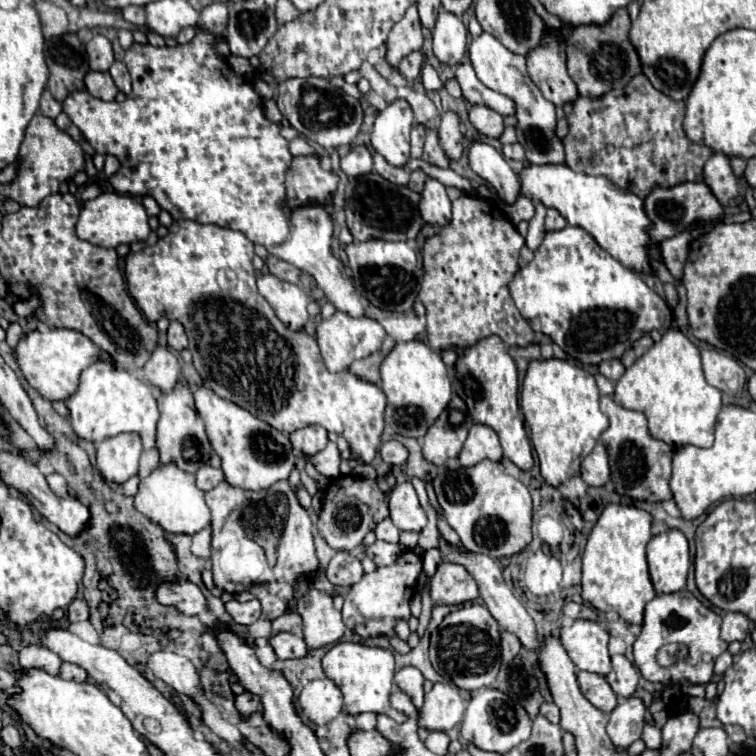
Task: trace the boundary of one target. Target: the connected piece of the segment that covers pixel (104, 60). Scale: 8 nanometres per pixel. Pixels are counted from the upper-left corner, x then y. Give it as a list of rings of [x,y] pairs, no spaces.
[[[96,34],[88,44],[88,60],[90,60],[90,70],[108,70],[114,62],[114,54],[112,54],[112,44],[108,42],[108,38]]]

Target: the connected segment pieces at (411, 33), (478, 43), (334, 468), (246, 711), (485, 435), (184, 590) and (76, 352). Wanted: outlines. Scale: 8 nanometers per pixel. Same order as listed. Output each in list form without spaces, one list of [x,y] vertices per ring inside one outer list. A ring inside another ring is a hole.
[[[416,4],[408,8],[406,16],[394,24],[392,32],[386,40],[386,62],[390,68],[398,68],[402,58],[406,58],[410,52],[422,48],[422,32],[420,32],[420,18],[416,12]]]
[[[482,32],[478,38],[472,38],[468,46],[468,58],[482,84],[486,84],[488,88],[504,96],[510,96],[516,102],[516,118],[518,118],[516,134],[518,134],[518,142],[526,148],[526,160],[530,164],[562,164],[564,148],[554,134],[556,130],[554,104],[544,100],[536,84],[532,84],[526,70],[526,58],[512,54],[492,34],[486,34],[486,32]]]
[[[328,442],[328,446],[322,452],[318,452],[316,456],[308,456],[308,462],[314,464],[318,474],[322,474],[330,480],[340,476],[340,468],[338,468],[340,466],[340,452],[334,442]]]
[[[242,692],[240,696],[236,696],[236,710],[240,712],[240,716],[250,716],[252,712],[258,712],[262,706],[260,706],[260,700],[258,696],[250,694],[250,692]]]
[[[474,424],[464,442],[464,448],[462,448],[458,460],[462,466],[470,468],[470,466],[476,466],[480,460],[500,462],[502,456],[504,456],[504,452],[502,452],[498,434],[484,424]]]
[[[172,580],[172,584],[160,584],[156,588],[156,598],[164,606],[176,606],[186,616],[196,616],[206,610],[206,598],[200,588],[188,580]]]
[[[48,328],[48,330],[32,330],[24,334],[24,338],[14,348],[16,362],[28,380],[28,384],[42,394],[46,400],[66,400],[78,388],[80,372],[98,360],[100,348],[76,330],[66,328]]]

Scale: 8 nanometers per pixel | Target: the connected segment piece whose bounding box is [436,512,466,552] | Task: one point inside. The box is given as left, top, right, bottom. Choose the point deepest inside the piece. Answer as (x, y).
(446, 532)

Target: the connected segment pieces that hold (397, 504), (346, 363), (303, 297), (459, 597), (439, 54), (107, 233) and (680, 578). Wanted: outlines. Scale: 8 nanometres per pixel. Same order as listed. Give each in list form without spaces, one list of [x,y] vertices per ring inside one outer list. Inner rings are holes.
[[[410,482],[396,484],[388,504],[390,504],[390,518],[396,524],[396,528],[420,532],[426,526],[428,522],[426,512],[420,506],[416,490]]]
[[[336,312],[332,318],[322,320],[316,326],[316,340],[318,340],[318,346],[320,346],[322,358],[326,362],[326,368],[330,372],[342,372],[342,370],[350,368],[352,362],[356,362],[360,358],[366,358],[372,352],[380,350],[384,336],[386,336],[386,332],[380,326],[380,322],[376,322],[368,316],[354,318],[354,316],[348,316],[344,312]]]
[[[274,274],[258,276],[258,290],[266,298],[266,302],[274,308],[276,316],[292,330],[304,328],[308,320],[308,294],[298,284],[276,278]]]
[[[442,562],[430,578],[430,594],[434,604],[462,604],[478,598],[478,586],[462,564]]]
[[[440,10],[436,26],[432,30],[434,36],[434,56],[444,64],[460,64],[466,54],[468,30],[458,16],[452,12]]]
[[[104,192],[94,200],[86,200],[82,204],[80,218],[76,224],[76,234],[80,236],[80,240],[88,240],[90,244],[96,244],[102,248],[116,248],[120,244],[146,240],[148,232],[150,232],[148,216],[142,202],[118,192]]]
[[[668,530],[654,536],[646,546],[646,554],[650,580],[658,594],[672,594],[686,588],[690,550],[680,530]]]

